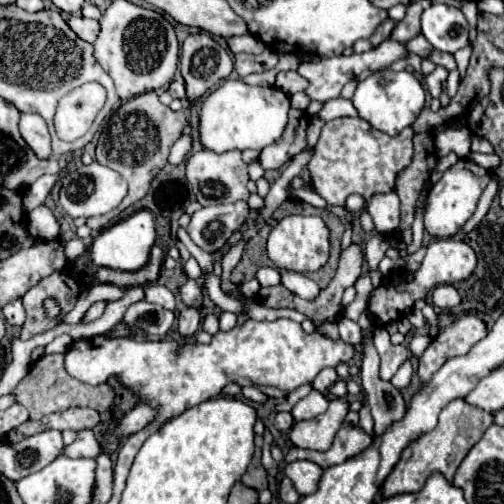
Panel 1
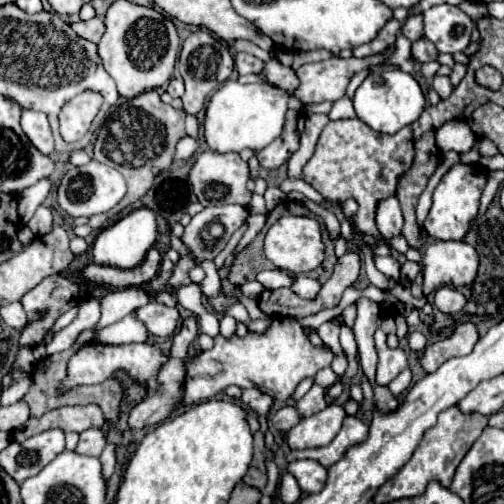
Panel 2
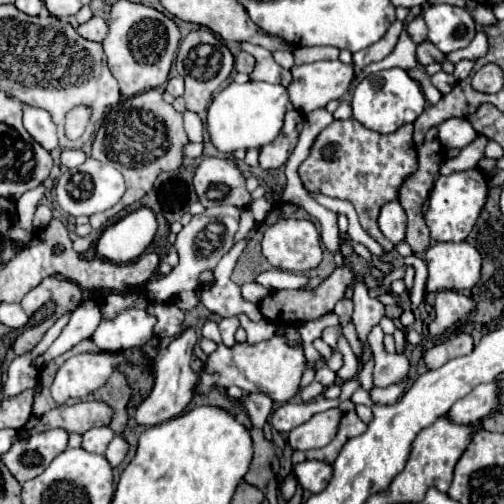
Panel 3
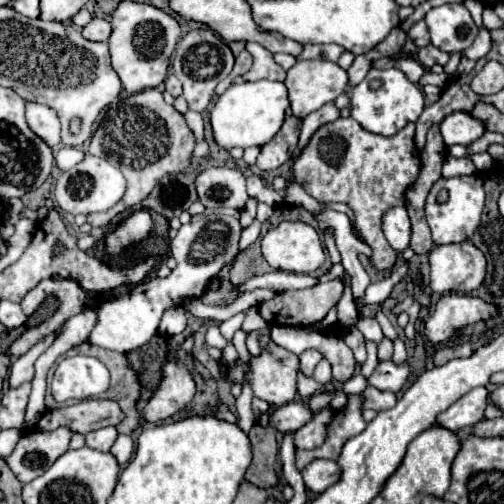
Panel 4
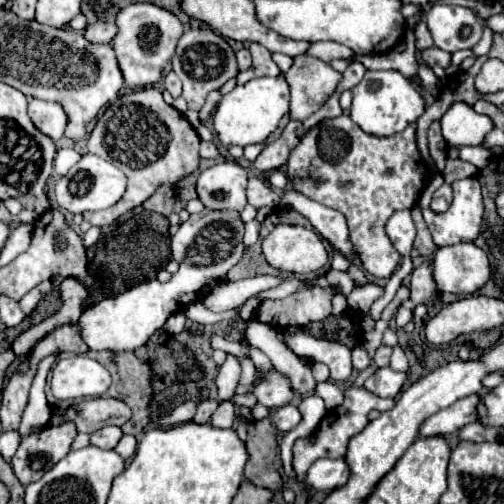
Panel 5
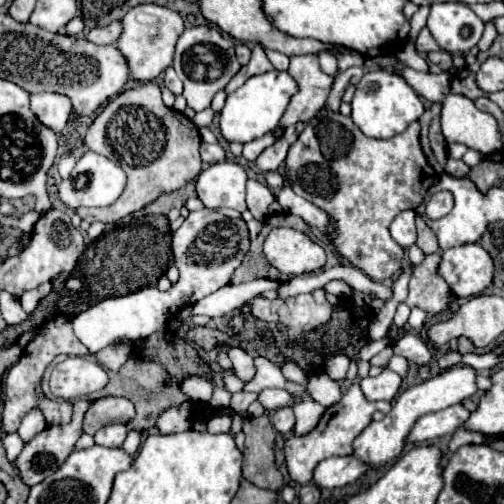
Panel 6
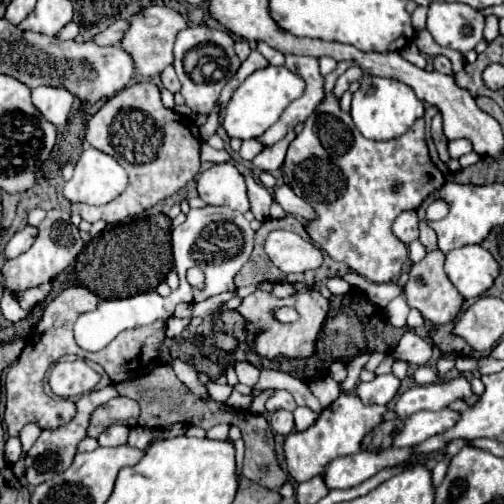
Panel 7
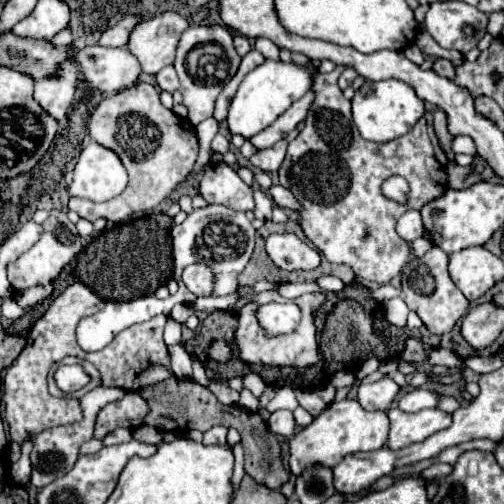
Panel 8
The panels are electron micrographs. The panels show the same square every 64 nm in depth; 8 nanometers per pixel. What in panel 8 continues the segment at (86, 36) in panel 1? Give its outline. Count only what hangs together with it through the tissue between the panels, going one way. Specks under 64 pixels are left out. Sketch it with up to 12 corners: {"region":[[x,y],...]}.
{"region":[[126,16],[100,36],[100,46],[124,46],[140,16]]}

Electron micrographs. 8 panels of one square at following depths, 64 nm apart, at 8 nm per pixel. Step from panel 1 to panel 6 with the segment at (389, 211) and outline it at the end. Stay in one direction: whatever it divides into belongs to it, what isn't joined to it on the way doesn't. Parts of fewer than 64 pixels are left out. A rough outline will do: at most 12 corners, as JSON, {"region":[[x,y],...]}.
{"region":[[414,210],[392,220],[390,234],[404,250],[416,242]]}

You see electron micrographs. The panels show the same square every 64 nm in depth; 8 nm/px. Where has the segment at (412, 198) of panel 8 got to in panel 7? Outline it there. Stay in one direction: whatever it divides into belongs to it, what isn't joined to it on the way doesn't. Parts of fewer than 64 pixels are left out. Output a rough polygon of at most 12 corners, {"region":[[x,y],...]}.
{"region":[[332,96],[292,140],[284,182],[310,238],[370,282],[400,274],[392,234],[444,176],[422,118],[368,140]]}

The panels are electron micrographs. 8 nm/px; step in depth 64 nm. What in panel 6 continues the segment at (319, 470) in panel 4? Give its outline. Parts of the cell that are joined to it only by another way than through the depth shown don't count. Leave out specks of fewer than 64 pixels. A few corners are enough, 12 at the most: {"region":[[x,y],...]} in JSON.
{"region":[[354,456],[326,458],[312,476],[318,488],[344,488],[366,474]]}

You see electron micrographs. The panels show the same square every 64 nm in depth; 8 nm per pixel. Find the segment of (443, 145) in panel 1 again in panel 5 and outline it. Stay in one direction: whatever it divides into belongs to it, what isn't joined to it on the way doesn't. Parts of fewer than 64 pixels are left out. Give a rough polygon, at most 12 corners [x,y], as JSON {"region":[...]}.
{"region":[[454,104],[440,124],[448,146],[480,146],[488,116]]}

